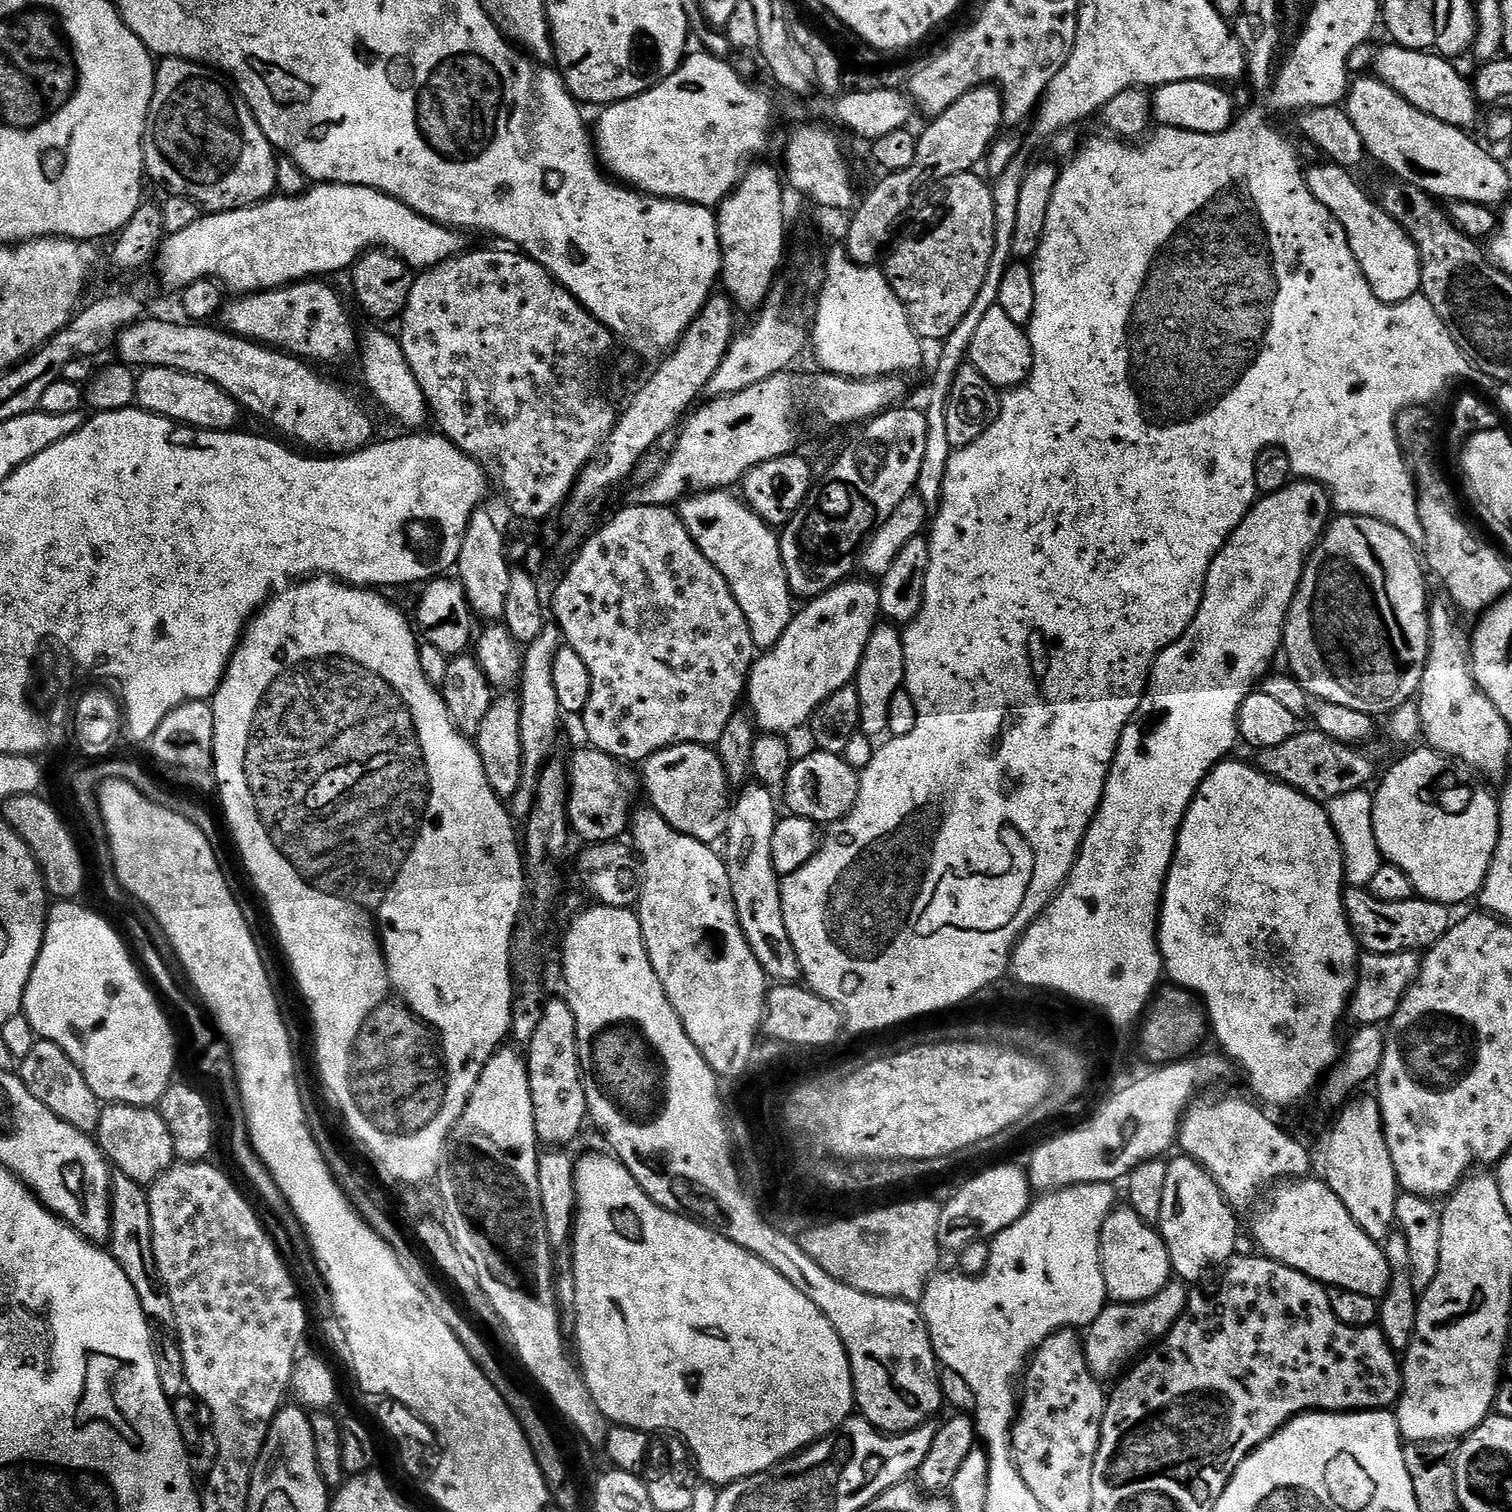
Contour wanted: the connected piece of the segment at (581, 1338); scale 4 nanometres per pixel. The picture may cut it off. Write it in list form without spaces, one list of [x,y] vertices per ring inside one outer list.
[[[592,1152],[575,1161],[576,1217],[570,1237],[576,1307],[574,1356],[580,1373],[584,1375],[586,1390],[590,1390],[590,1398],[601,1414],[621,1428],[637,1428],[649,1434],[675,1434],[688,1445],[697,1473],[715,1486],[733,1484],[763,1472],[771,1472],[783,1460],[803,1452],[844,1425],[856,1408],[852,1371],[834,1326],[830,1326],[818,1306],[814,1306],[814,1302],[810,1302],[802,1290],[790,1286],[782,1274],[775,1272],[742,1246],[718,1235],[691,1216],[679,1216],[655,1204],[638,1186],[630,1170],[626,1170],[626,1166],[615,1155],[607,1155],[599,1156]]]

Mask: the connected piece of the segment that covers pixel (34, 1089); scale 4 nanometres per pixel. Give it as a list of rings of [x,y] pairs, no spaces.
[[[37,1039],[30,1054],[26,1054],[26,1058],[19,1061],[18,1075],[26,1090],[30,1090],[30,1094],[34,1094],[34,1098],[38,1098],[38,1102],[42,1102],[46,1110],[58,1114],[62,1122],[74,1126],[79,1132],[95,1133],[100,1121],[102,1101],[96,1097],[94,1090],[90,1090],[86,1078],[82,1078],[82,1070],[74,1066],[62,1046],[49,1040]]]

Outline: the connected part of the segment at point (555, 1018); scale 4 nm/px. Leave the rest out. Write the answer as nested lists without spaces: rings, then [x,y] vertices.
[[[549,999],[544,1005],[544,1013],[538,1022],[538,1030],[534,1030],[534,1038],[526,1046],[526,1063],[528,1065],[528,1081],[530,1082],[530,1098],[534,1102],[534,1126],[536,1138],[544,1146],[568,1146],[572,1139],[583,1130],[588,1120],[588,1107],[584,1093],[584,1076],[580,1072],[580,1059],[576,1045],[576,1023],[567,999]]]

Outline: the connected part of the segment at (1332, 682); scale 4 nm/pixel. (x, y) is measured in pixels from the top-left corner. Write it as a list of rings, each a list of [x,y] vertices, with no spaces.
[[[1340,514],[1329,523],[1312,553],[1308,555],[1304,573],[1298,582],[1298,590],[1294,594],[1288,617],[1284,623],[1282,652],[1283,655],[1288,655],[1287,671],[1296,677],[1296,681],[1309,697],[1334,702],[1338,706],[1350,706],[1350,710],[1362,710],[1362,714],[1379,718],[1379,716],[1387,717],[1394,710],[1401,708],[1403,704],[1409,703],[1419,693],[1430,646],[1430,630],[1428,629],[1430,595],[1428,596],[1428,588],[1424,585],[1424,576],[1426,577],[1426,572],[1422,567],[1417,545],[1412,544],[1410,538],[1402,534],[1402,530],[1394,530],[1394,526],[1386,526],[1386,522],[1378,522],[1378,518],[1369,516]]]

